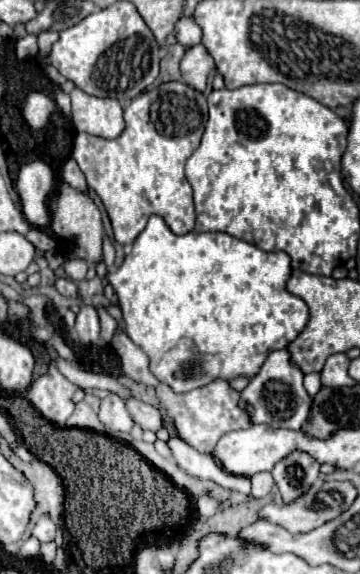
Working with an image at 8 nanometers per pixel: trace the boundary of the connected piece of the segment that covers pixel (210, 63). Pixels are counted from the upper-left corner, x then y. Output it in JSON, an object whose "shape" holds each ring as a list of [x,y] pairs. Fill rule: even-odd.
{"shape":[[[204,45],[188,47],[180,61],[180,73],[184,83],[196,87],[198,91],[206,89],[206,79],[212,69],[214,69],[214,59],[208,55]]]}

